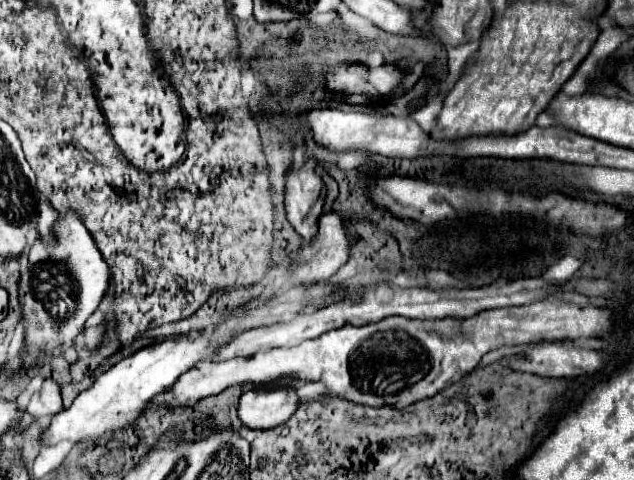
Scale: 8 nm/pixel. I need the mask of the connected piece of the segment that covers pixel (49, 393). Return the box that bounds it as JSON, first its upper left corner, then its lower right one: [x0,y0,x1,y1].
[26,378,62,418]

